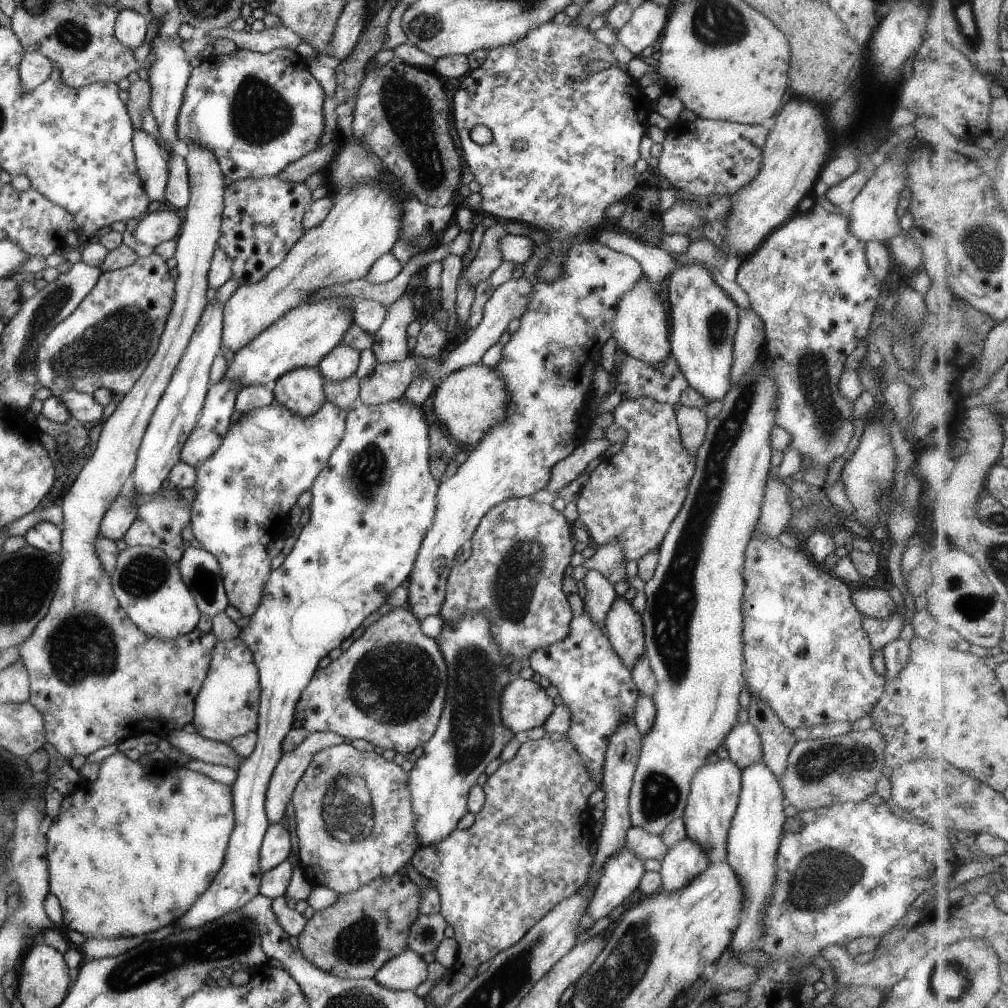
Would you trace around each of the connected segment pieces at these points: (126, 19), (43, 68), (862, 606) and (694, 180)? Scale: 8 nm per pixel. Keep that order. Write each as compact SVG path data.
M128 8L118 9L114 22L115 38L133 50L140 46L147 34L148 21L134 10Z
M22 52L17 62L21 92L29 92L41 84L54 69L48 58L38 52Z
M877 587L856 589L851 593L851 600L863 617L882 619L896 611L896 606L887 591Z
M700 119L677 122L665 131L658 157L657 174L683 192L694 195L733 196L758 172L762 146L769 131L762 125Z

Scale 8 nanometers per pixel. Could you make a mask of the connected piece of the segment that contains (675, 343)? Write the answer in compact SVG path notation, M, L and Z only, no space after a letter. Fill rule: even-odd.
M699 263L681 265L667 277L670 353L687 384L705 398L706 404L722 400L731 386L729 369L739 308L713 280L707 266Z

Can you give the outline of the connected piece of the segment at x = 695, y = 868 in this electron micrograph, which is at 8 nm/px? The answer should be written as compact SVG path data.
M686 836L677 841L660 860L660 889L666 893L679 890L685 886L695 875L698 875L708 865L706 851Z

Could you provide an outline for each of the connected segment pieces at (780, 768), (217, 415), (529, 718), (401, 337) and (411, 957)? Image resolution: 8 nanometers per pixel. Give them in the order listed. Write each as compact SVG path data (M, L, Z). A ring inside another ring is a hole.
M751 695L746 708L748 722L757 731L762 744L762 763L780 780L786 767L786 758L796 738L785 726L767 701Z
M225 379L209 386L203 408L180 450L181 462L194 467L215 452L230 425L229 418L239 390L239 387Z
M519 676L503 687L498 705L500 721L513 734L535 726L539 728L555 706L539 683Z
M405 292L386 307L386 315L381 326L372 336L373 351L377 362L401 362L408 354L405 346L405 328L415 318L411 296Z
M405 949L383 963L372 979L393 990L414 990L426 978L426 966L421 955Z

